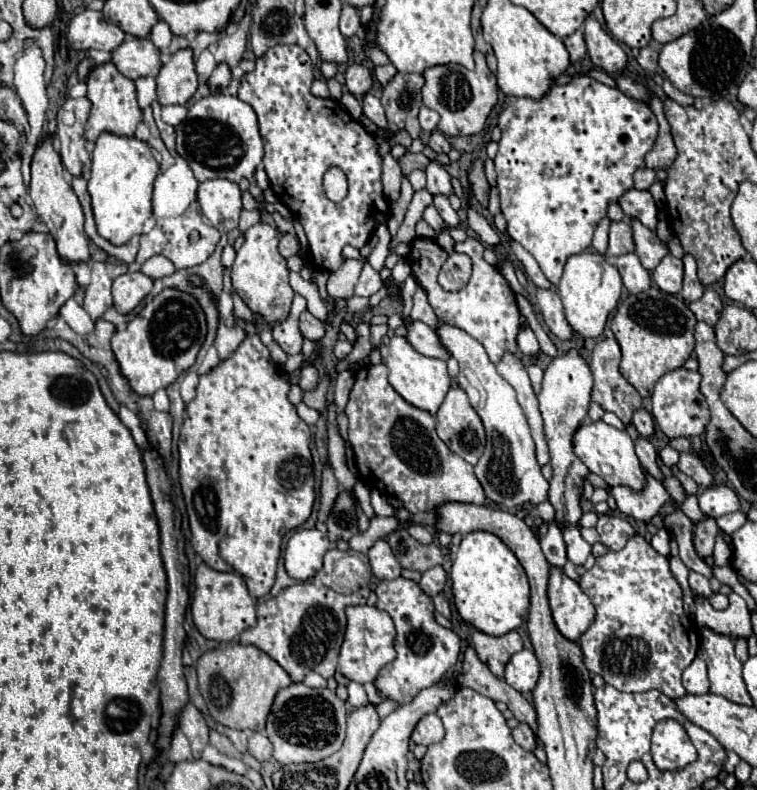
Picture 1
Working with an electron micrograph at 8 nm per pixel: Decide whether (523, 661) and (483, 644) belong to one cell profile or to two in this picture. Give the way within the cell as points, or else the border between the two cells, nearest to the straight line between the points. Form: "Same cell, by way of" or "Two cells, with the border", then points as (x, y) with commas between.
Two cells, with the border (504, 679), (505, 667), (507, 666), (507, 663), (509, 663), (509, 659), (511, 659), (511, 657), (515, 653), (522, 651), (526, 646)

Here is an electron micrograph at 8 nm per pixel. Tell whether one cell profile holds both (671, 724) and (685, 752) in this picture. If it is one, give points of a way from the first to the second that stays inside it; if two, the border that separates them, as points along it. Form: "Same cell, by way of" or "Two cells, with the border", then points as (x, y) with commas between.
Same cell, by way of (683, 752)

